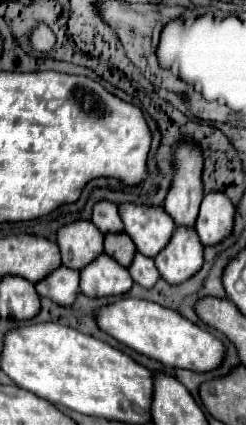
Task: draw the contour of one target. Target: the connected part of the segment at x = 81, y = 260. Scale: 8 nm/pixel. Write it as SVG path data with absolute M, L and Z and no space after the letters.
M75 221L59 229L57 245L61 249L63 265L81 271L103 253L103 235L93 223Z

